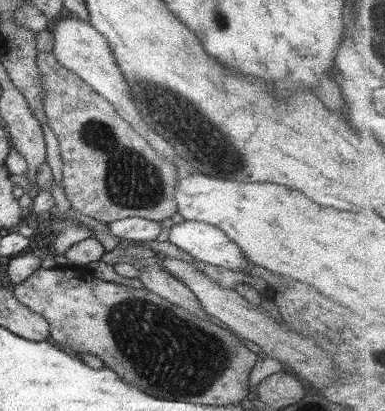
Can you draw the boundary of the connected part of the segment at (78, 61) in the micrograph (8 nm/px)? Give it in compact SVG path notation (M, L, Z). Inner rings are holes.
M74 17L66 18L52 23L49 28L52 37L53 49L52 55L56 61L68 71L76 74L86 85L89 85L94 92L101 95L112 107L114 111L130 125L130 127L140 136L158 155L168 157L170 145L160 139L152 129L148 129L140 115L136 115L136 109L132 107L129 93L131 89L123 80L122 74L116 64L110 51L108 42L100 33L98 33L87 21L80 21Z

